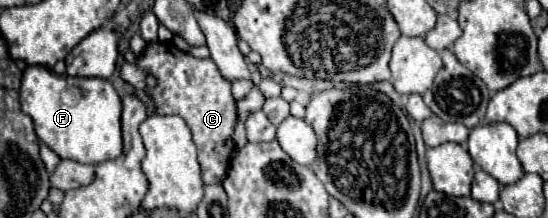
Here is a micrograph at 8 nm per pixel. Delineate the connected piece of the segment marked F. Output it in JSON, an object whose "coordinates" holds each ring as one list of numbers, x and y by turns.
{"coordinates":[[28,66,22,76,20,106,32,118,38,138,60,158,100,164,120,156,122,102,108,80,56,74,44,66]]}

